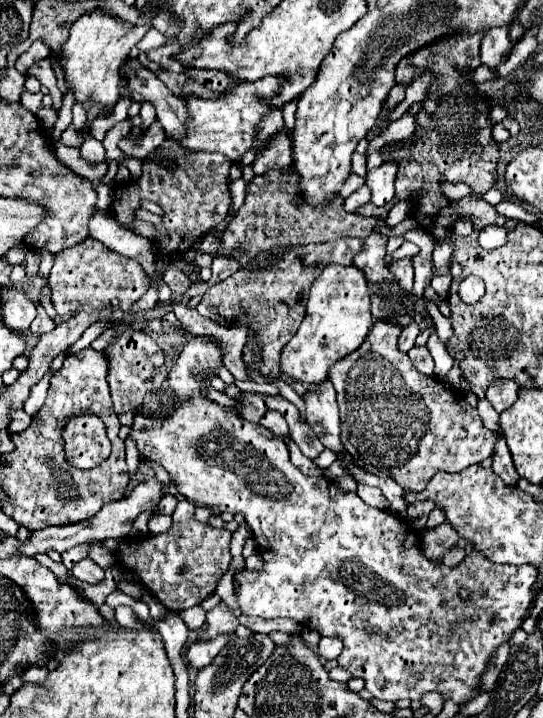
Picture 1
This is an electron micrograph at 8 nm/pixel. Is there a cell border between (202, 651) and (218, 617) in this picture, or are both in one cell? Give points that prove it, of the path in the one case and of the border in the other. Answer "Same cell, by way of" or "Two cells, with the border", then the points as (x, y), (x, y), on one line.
Two cells, with the border (199, 641), (210, 642), (217, 636), (229, 635), (234, 633)

